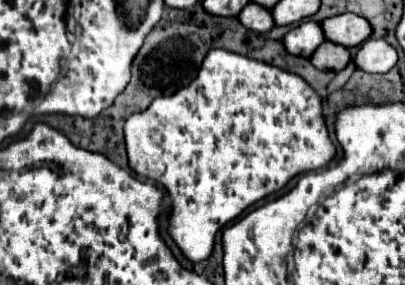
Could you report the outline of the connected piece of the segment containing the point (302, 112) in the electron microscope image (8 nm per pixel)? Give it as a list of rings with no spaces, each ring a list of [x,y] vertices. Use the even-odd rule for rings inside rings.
[[[210,49],[208,55],[206,55],[206,61],[202,65],[202,71],[198,73],[198,77],[182,87],[180,91],[176,91],[174,95],[170,97],[158,97],[150,103],[150,107],[146,111],[140,111],[138,115],[130,115],[126,119],[126,125],[124,125],[124,139],[126,139],[126,151],[128,151],[128,165],[132,171],[136,171],[138,175],[142,177],[148,177],[148,179],[154,179],[158,181],[160,185],[164,185],[164,189],[168,191],[170,199],[172,199],[172,211],[170,211],[170,237],[174,237],[174,243],[180,247],[180,251],[192,261],[192,263],[198,263],[198,261],[204,261],[208,259],[212,253],[214,253],[214,241],[216,241],[216,233],[230,221],[234,221],[238,215],[242,215],[250,205],[254,205],[256,201],[280,191],[286,187],[286,183],[296,177],[298,173],[308,173],[308,171],[314,171],[314,165],[312,161],[320,163],[322,161],[322,167],[326,167],[334,157],[336,157],[336,147],[334,143],[330,141],[330,135],[328,135],[328,127],[326,127],[326,121],[324,121],[324,113],[322,113],[322,99],[318,97],[318,93],[298,75],[294,73],[288,73],[288,71],[282,71],[274,65],[268,65],[268,63],[260,63],[256,59],[250,59],[250,57],[244,57],[244,55],[238,55],[234,51],[226,51],[226,49]]]

